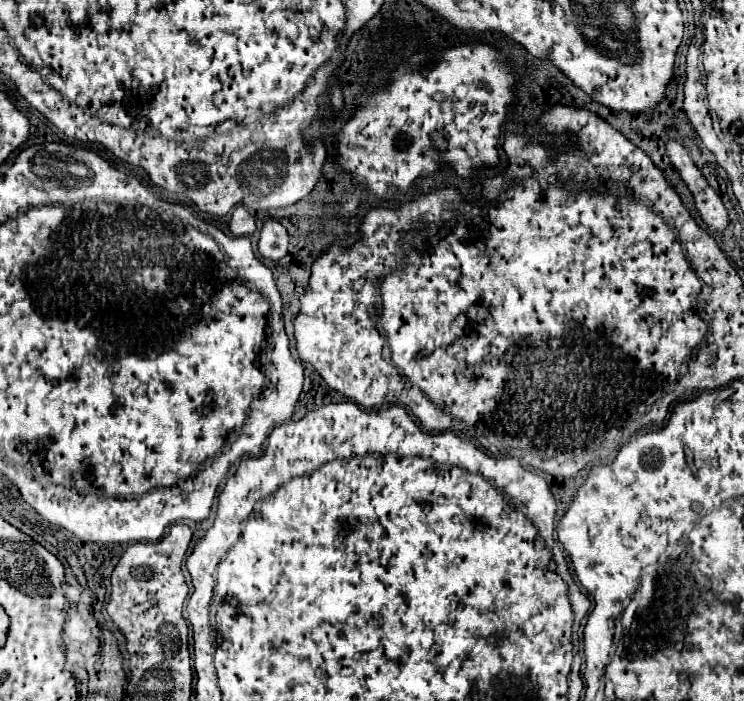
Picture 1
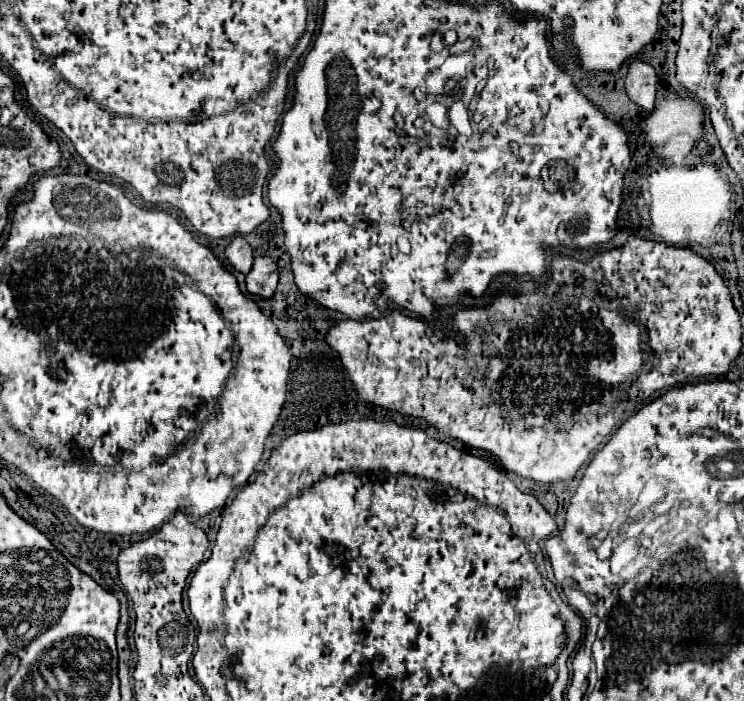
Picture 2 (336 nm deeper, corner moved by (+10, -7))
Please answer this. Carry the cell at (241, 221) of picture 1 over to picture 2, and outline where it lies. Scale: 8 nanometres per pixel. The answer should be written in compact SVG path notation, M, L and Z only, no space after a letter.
M236 235L230 239L230 243L226 247L226 257L236 271L248 273L252 269L252 259L254 259L252 247L248 245L248 241L242 235Z

